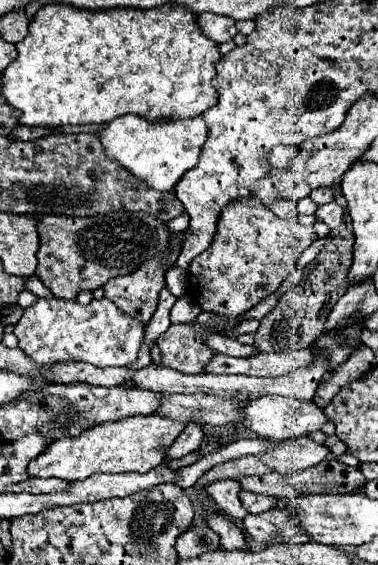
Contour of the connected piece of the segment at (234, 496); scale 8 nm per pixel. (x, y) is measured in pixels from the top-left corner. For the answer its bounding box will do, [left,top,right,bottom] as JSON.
[208,480,248,520]

